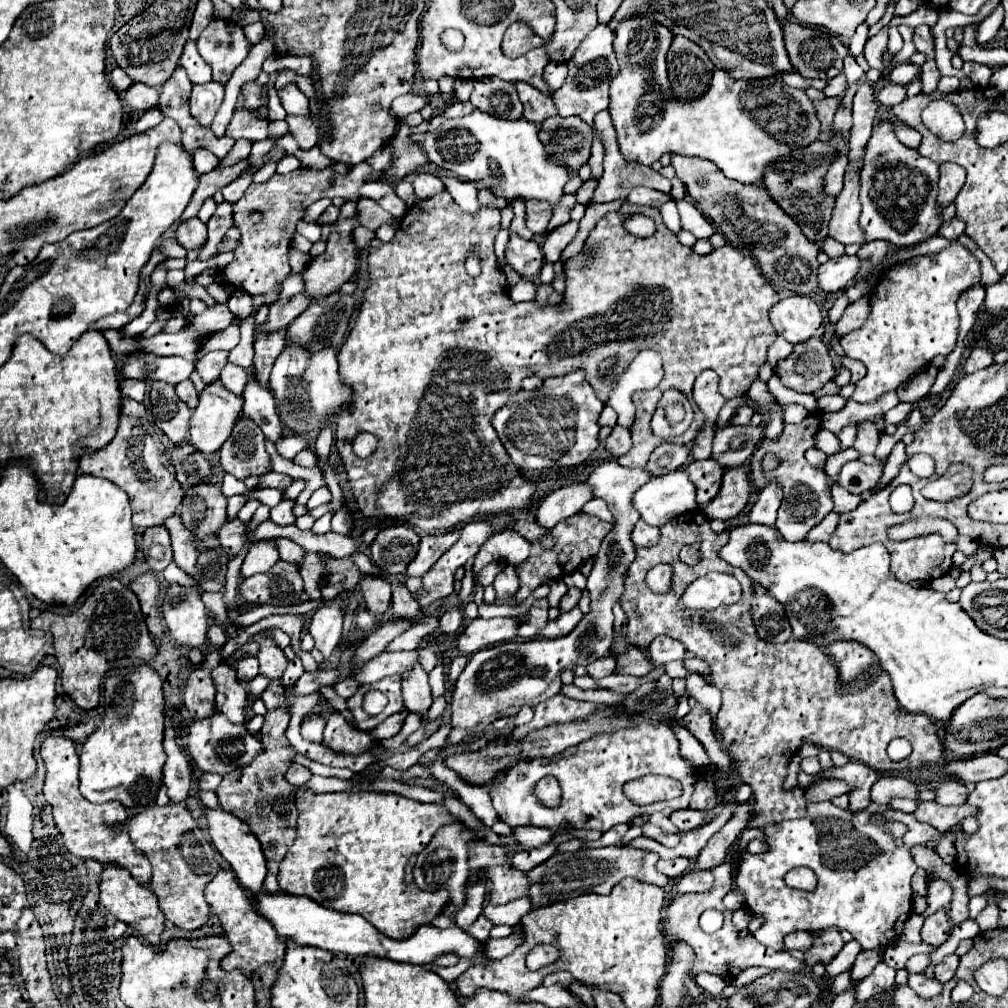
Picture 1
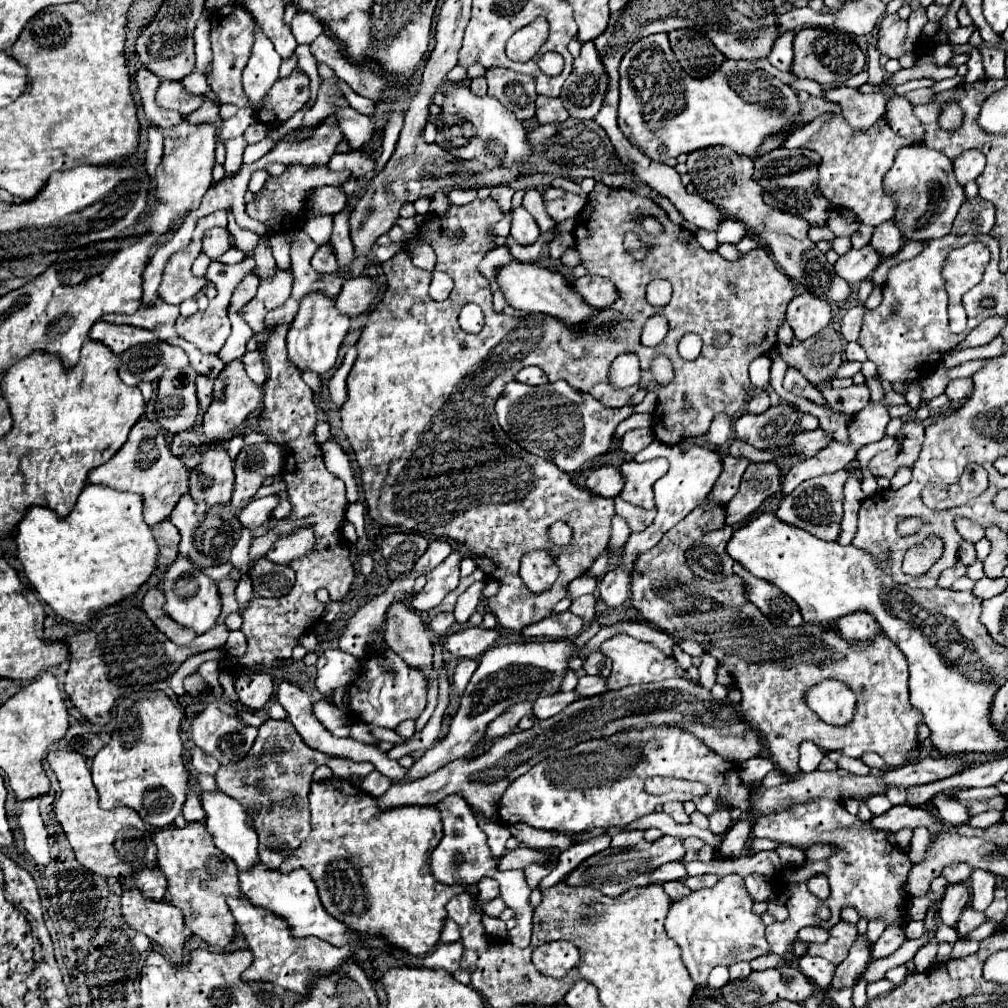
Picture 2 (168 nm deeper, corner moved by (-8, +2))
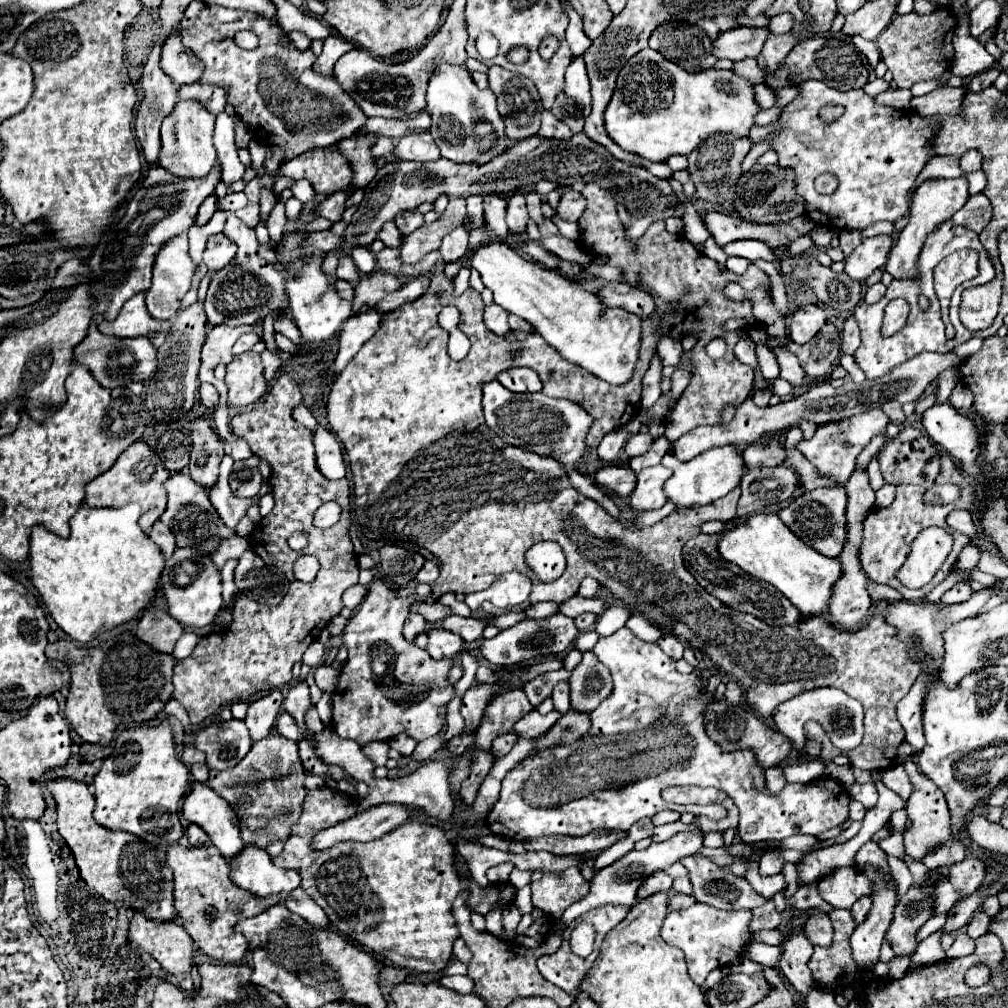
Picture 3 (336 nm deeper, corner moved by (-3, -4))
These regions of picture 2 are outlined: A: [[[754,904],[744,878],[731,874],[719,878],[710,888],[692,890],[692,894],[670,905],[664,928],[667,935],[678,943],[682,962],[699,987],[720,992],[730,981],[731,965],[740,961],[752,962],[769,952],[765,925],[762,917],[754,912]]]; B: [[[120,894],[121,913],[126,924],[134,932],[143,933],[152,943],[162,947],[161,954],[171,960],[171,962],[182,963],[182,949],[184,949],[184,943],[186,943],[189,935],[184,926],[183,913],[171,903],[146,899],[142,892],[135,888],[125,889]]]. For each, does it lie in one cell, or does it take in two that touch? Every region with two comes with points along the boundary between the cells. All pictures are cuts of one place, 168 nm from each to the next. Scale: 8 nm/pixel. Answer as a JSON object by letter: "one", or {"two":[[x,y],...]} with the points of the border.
{"A":{"two":[[728,967],[716,966],[707,978],[706,985],[708,987]]},"B":"one"}

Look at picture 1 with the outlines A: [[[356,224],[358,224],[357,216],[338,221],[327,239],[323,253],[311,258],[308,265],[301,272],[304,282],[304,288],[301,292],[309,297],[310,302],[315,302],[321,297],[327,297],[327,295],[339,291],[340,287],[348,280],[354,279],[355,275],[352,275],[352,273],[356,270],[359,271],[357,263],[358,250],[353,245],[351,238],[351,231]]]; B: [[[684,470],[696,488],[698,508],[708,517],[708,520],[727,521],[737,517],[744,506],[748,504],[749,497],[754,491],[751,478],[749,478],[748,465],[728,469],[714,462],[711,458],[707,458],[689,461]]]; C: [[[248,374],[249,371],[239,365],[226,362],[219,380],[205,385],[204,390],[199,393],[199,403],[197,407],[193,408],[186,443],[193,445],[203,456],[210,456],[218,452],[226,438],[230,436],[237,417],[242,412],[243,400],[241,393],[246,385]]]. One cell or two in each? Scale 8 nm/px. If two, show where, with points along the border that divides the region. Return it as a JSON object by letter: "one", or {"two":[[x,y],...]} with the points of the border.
{"A":"one","B":{"two":[[725,468],[721,475],[717,492],[705,505],[698,507]]},"C":{"two":[[219,380],[228,390],[240,396]]}}

